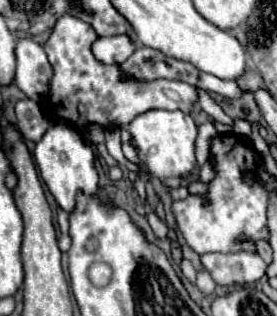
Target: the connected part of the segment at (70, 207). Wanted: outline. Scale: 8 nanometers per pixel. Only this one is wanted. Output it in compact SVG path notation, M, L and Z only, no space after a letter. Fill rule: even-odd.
M64 121L52 123L50 129L46 131L46 135L36 143L34 159L36 159L36 165L40 169L44 183L48 185L50 193L54 195L58 207L64 209L66 213L74 211L78 193L94 195L98 191L98 173L94 169L94 149L78 127L64 123Z

